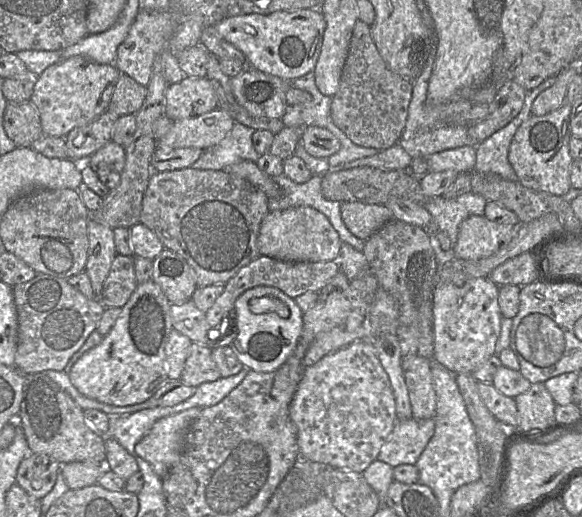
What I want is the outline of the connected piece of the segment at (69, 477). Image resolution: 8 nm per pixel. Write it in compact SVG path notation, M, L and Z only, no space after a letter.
M106 459L101 463L72 462L61 464L59 473L70 490L81 489L97 484L99 478L109 471Z

